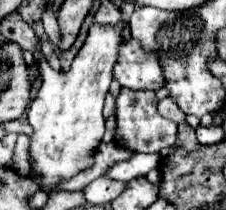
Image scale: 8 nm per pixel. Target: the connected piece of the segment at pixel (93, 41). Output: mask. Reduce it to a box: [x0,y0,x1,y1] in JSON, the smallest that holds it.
[28,22,122,192]

